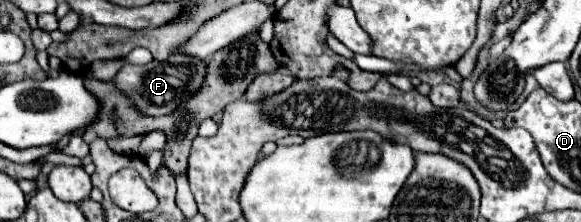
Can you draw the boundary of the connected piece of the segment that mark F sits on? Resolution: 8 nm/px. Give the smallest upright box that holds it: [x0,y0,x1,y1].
[114,54,206,116]

